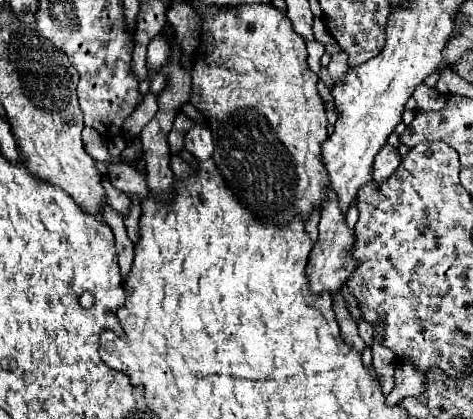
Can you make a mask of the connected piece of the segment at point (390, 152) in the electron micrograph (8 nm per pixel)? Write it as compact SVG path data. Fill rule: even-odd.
M385 146L377 158L375 158L375 164L373 164L373 178L375 182L385 182L399 166L399 154L397 154L397 148L393 146Z

